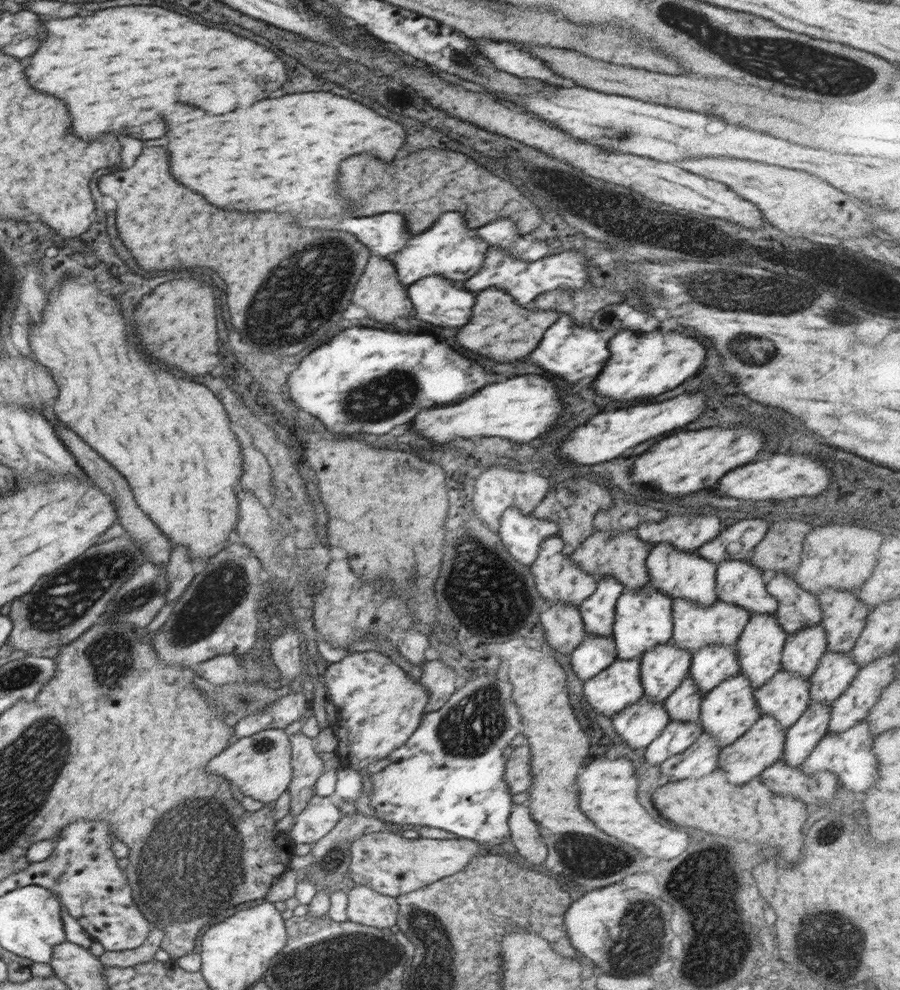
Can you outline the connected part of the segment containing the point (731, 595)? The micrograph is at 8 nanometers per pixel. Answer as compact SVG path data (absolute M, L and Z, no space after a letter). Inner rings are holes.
M748 559L740 560L725 560L717 565L717 578L716 578L716 592L717 601L726 602L744 610L748 611L751 615L774 615L777 610L776 599L768 593L766 589L767 573L764 570L756 568L750 564Z

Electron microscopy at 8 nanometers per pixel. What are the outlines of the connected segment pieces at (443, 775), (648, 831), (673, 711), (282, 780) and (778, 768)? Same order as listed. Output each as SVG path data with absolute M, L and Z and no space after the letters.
M498 672L498 674L485 673L475 679L469 679L464 687L456 691L442 708L434 712L424 713L421 724L414 734L400 748L393 750L387 756L390 763L382 771L377 772L371 777L372 793L370 793L369 798L371 806L376 810L376 818L383 820L393 827L400 827L403 824L419 824L422 827L439 828L440 830L457 834L459 838L468 838L480 842L483 846L501 848L501 844L510 836L508 819L512 812L512 804L514 804L512 802L512 794L505 781L506 759L502 753L503 749L510 744L510 741L514 737L521 735L523 730L524 723L522 723L517 706L513 703L513 684L509 681L509 676Z
M627 756L615 760L594 760L577 776L580 810L602 832L616 836L621 842L630 844L643 856L670 860L682 854L688 846L686 834L678 828L664 827L655 822L644 806L636 800L638 796L638 779L634 773L632 761Z
M688 675L683 683L663 702L670 721L699 721L701 702L704 697L695 686L694 679Z
M266 729L248 737L233 740L224 752L220 752L210 764L206 765L207 774L222 776L234 786L240 788L244 796L266 805L278 800L293 781L293 768L291 765L291 742L284 729Z
M782 759L762 772L762 782L775 795L793 795L807 804L810 810L828 805L840 784L833 772L825 770L809 776L803 774L798 767L787 766Z

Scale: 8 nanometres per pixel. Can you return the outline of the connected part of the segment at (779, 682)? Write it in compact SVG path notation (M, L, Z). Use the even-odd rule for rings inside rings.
M785 670L776 672L753 693L761 715L773 716L786 730L798 721L812 702L808 678L794 676Z

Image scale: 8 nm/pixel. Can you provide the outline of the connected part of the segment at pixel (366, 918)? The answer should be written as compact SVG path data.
M365 884L347 890L347 895L347 922L379 930L389 930L397 924L399 904L396 897L384 896Z

